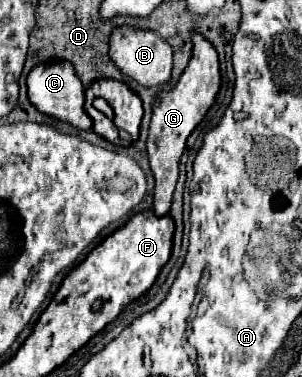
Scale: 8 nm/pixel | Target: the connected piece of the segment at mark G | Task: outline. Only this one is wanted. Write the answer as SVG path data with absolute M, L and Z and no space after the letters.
M191 31L191 43L193 43L193 55L189 65L181 73L177 85L167 93L167 97L157 97L153 103L153 119L149 127L149 139L147 139L147 157L155 177L153 211L159 217L167 215L171 209L171 197L179 177L179 159L183 155L187 137L197 127L197 123L205 117L207 109L213 105L221 83L215 47L197 31Z

